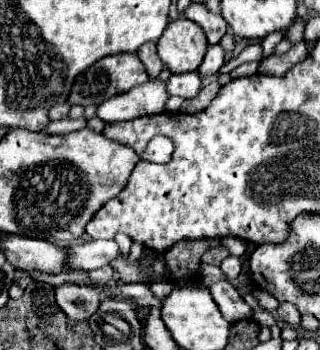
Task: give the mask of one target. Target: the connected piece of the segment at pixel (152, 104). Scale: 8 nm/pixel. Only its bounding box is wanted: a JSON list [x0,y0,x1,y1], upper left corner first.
[97,80,167,122]

